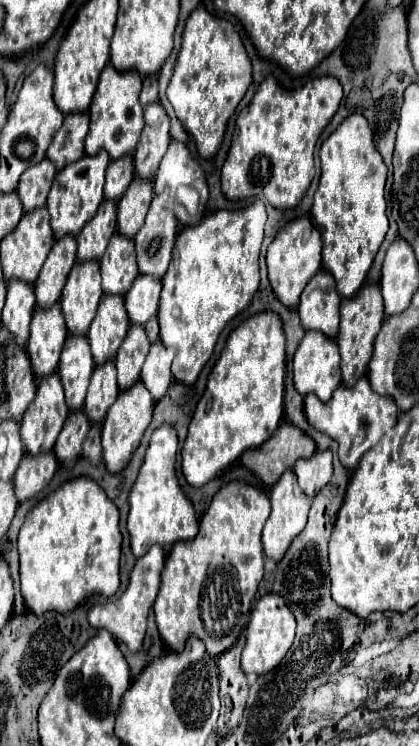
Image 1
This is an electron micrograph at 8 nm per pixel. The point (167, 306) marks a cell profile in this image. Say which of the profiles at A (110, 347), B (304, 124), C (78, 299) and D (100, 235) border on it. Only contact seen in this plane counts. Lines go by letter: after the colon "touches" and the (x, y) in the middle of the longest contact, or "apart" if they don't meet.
A: apart
B: touches (259, 198)
C: apart
D: apart

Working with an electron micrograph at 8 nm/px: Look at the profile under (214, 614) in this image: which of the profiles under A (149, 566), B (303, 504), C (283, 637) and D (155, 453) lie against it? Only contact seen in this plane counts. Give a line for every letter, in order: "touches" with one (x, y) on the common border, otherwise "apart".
A: touches (160, 579)
B: touches (264, 525)
C: touches (247, 622)
D: touches (187, 540)

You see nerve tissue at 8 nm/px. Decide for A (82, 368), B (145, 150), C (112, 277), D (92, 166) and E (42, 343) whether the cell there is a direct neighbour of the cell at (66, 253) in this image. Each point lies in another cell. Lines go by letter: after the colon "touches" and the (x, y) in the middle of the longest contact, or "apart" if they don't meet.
A: apart
B: apart
C: apart
D: touches (64, 235)
E: touches (47, 306)

